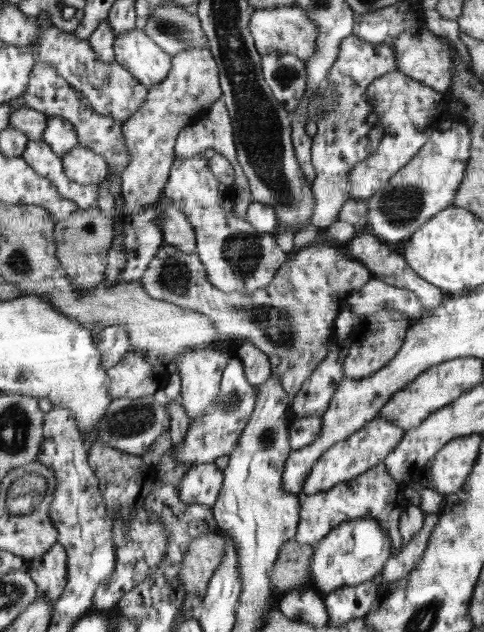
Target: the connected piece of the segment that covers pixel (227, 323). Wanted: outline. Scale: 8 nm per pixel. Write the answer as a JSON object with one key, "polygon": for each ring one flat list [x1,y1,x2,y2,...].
{"polygon":[[157,203,147,205,132,215,123,215,123,218,123,246,127,260,119,283,140,280,150,297,174,302,183,308,198,310,198,313,208,315,224,341,237,344,251,342,269,358,271,373,278,376,282,388,290,393,290,396,296,396,315,369,329,357,328,341,332,335,334,321,340,313,340,303,351,295,352,289,359,290,372,277,366,265,352,259,350,255,347,256,342,250,328,244,309,244,301,247,291,260,286,260,273,277,273,281,257,289,255,293,224,293,209,281,208,271,197,252,186,253,176,246,164,243]]}

